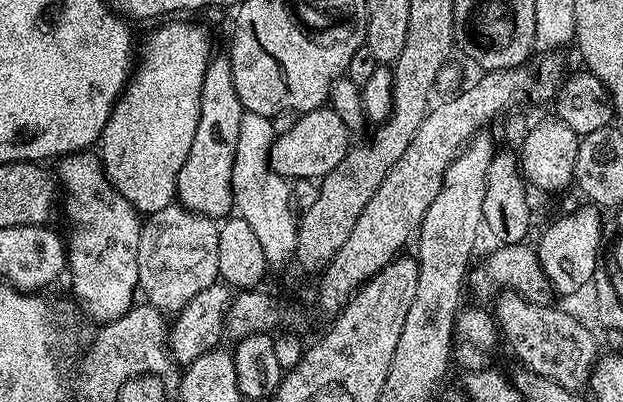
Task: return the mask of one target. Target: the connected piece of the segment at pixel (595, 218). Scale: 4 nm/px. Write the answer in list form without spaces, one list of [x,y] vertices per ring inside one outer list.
[[[585,205],[577,211],[572,211],[569,215],[564,215],[561,219],[556,219],[540,235],[540,243],[535,244],[536,256],[546,273],[548,283],[557,296],[565,297],[570,293],[577,292],[586,281],[590,280],[600,259],[600,242],[604,239],[604,223],[600,220],[601,212],[595,206]]]

